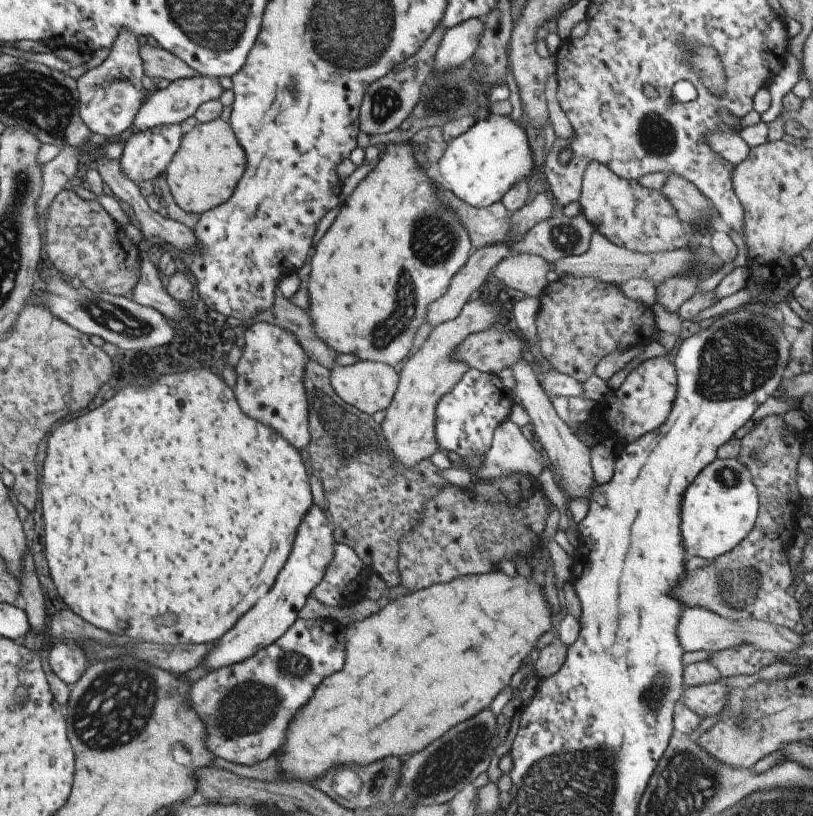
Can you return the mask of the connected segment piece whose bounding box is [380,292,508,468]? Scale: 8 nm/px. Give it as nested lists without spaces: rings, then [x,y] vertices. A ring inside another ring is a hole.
[[[483,292],[474,295],[463,304],[453,320],[430,327],[423,344],[405,358],[405,364],[398,373],[395,394],[380,423],[383,438],[393,460],[403,464],[404,468],[415,466],[419,460],[435,454],[438,447],[433,432],[435,406],[441,400],[441,396],[451,392],[455,384],[461,380],[461,376],[469,370],[467,364],[463,364],[461,360],[451,360],[451,352],[455,352],[455,348],[459,348],[459,344],[470,334],[491,328],[495,322],[504,321],[508,314],[500,311],[500,306],[497,299],[488,303]]]

